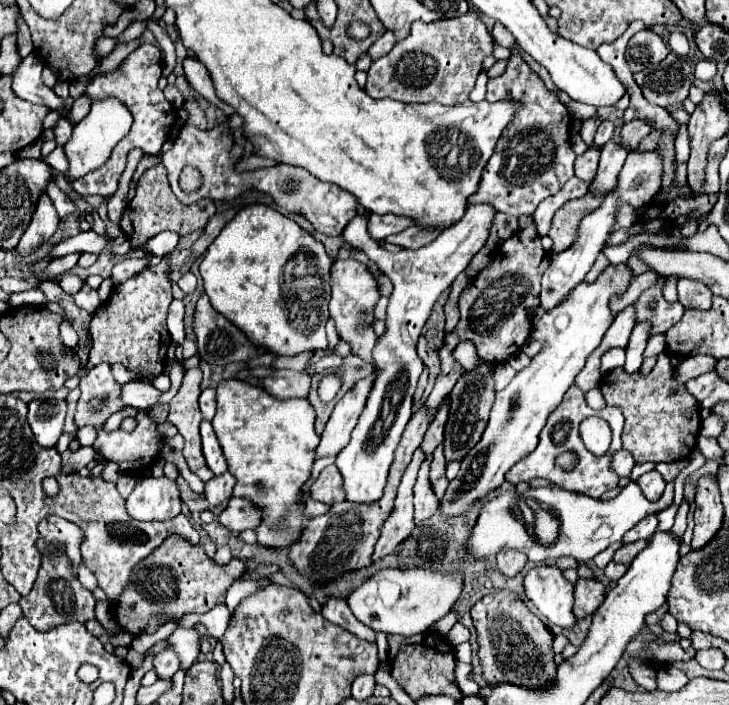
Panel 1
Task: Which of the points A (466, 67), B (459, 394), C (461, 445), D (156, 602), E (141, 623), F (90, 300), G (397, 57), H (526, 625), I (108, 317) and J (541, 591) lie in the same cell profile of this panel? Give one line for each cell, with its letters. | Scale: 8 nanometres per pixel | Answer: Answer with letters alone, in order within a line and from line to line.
A G
B C
D E
F
H
I
J

